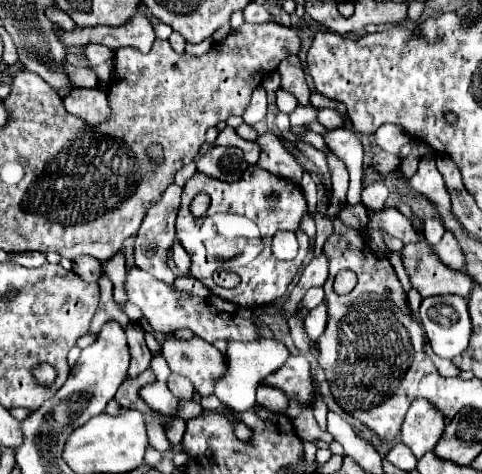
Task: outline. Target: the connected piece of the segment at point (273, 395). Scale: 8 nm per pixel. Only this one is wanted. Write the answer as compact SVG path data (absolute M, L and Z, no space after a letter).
M260 386L256 392L258 406L264 406L272 412L286 412L288 410L288 398L280 394L280 390L274 390L270 386Z

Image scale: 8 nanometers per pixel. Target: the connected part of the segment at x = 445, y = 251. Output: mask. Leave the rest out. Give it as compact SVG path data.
M446 232L442 242L434 246L434 252L438 254L438 258L452 270L464 270L464 254L462 248L458 244L458 240L454 238L452 232Z

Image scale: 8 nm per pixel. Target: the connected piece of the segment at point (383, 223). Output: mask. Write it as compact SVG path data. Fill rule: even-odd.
M388 208L388 210L382 210L382 212L374 214L372 220L370 220L370 228L374 228L374 230L382 228L390 236L400 238L404 244L414 244L414 242L420 240L418 232L412 228L410 220L396 208Z

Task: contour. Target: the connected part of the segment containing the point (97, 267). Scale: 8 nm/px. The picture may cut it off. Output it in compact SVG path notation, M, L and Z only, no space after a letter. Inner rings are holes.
M76 258L72 266L74 272L86 282L98 282L102 276L102 264L96 258Z

